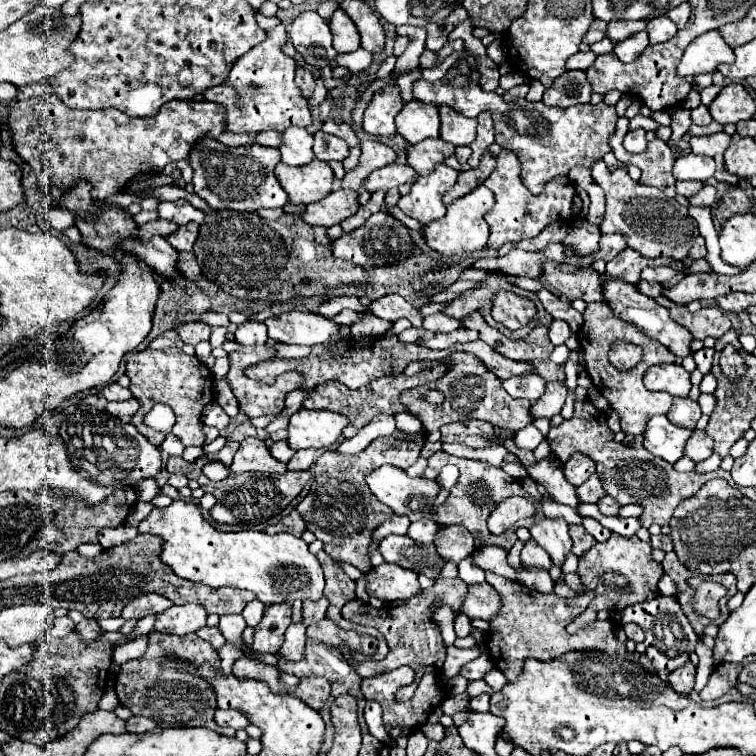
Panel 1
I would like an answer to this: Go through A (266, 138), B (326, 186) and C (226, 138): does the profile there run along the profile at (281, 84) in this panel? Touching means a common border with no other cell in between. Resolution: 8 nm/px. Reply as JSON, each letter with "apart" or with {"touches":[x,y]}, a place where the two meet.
{"A":{"touches":[270,130]},"B":"apart","C":{"touches":[240,133]}}

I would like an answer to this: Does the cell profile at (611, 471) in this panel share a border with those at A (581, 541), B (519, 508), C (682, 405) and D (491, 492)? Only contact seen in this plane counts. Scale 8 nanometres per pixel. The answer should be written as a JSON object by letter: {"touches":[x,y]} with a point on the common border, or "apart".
{"A":"apart","B":"apart","C":"apart","D":"apart"}

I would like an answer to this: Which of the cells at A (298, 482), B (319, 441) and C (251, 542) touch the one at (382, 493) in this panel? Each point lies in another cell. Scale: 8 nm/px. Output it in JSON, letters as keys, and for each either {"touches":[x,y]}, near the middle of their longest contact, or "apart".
{"A":"apart","B":"apart","C":"apart"}

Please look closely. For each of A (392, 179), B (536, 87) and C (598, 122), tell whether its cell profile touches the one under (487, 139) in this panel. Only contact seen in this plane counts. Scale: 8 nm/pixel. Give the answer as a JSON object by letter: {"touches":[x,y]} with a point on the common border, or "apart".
{"A":"apart","B":"apart","C":{"touches":[492,121]}}

